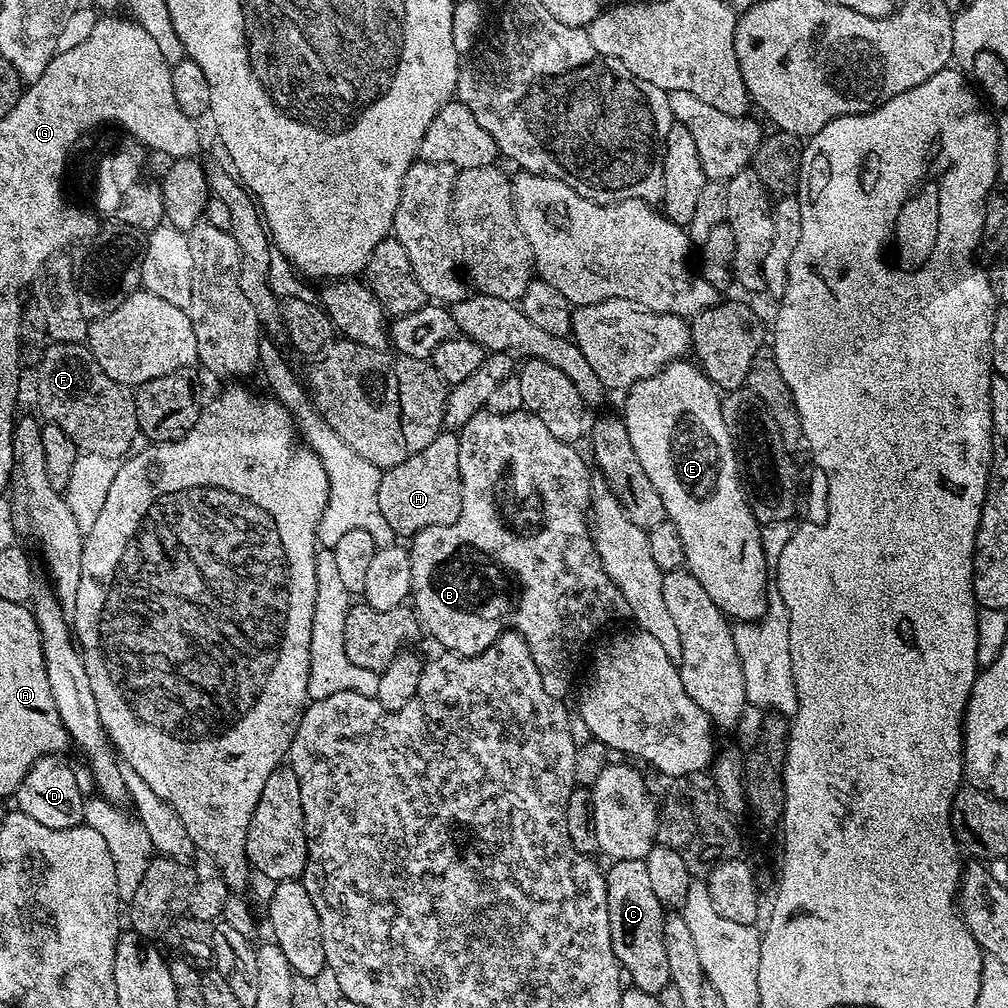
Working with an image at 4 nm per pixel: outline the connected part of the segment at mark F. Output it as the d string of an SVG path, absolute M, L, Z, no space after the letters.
M52 342L47 346L49 348L41 354L40 365L36 368L39 415L47 423L60 427L81 453L101 456L109 462L127 457L133 451L132 443L138 440L140 430L133 389L114 382L83 343Z

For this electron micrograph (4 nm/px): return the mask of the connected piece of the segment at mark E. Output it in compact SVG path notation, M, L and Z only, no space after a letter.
M683 359L676 360L673 364L667 364L662 371L650 378L637 380L631 388L627 389L625 396L628 397L624 400L622 419L626 426L626 434L630 434L630 446L634 446L634 454L638 454L638 462L642 462L642 470L646 470L646 478L650 478L650 482L654 482L654 490L658 490L658 494L662 494L662 506L666 506L668 519L678 530L680 545L684 547L684 563L687 572L700 583L702 590L710 598L710 602L714 602L714 606L720 609L729 621L755 622L759 620L767 610L770 599L769 593L764 593L767 588L770 588L770 569L766 562L766 554L762 550L762 538L760 537L762 525L754 518L748 505L748 499L744 497L744 486L740 483L738 475L738 452L732 443L732 436L726 430L726 422L722 422L720 410L722 400L718 395L716 385L704 377L704 373L695 363Z

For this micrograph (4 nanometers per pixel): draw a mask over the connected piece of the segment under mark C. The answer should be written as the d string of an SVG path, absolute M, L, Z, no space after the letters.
M617 860L611 865L612 869L607 869L604 885L606 886L606 906L608 907L608 917L610 918L610 938L612 939L612 949L616 955L616 963L620 965L621 969L626 973L630 979L631 987L642 990L643 992L651 992L658 994L661 990L669 987L670 981L668 979L668 967L666 966L666 946L664 945L664 922L666 919L665 909L662 907L659 898L654 894L650 888L650 881L647 874L647 866L644 860Z

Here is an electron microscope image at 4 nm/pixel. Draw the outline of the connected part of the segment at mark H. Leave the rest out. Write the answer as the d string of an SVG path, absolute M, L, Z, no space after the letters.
M452 430L441 431L418 454L387 469L378 482L378 510L397 537L411 538L430 526L450 526L458 522L464 505L461 472L458 470L459 435Z

